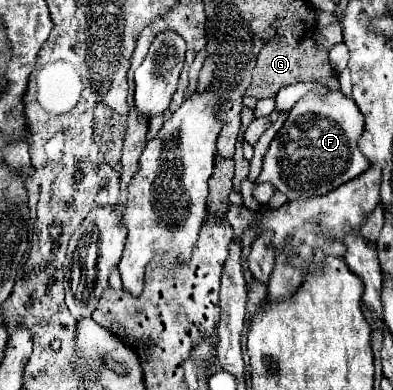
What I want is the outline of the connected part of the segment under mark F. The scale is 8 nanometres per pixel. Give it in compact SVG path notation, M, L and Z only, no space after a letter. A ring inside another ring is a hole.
M328 89L326 95L308 93L288 111L282 129L270 143L262 163L262 173L256 181L272 183L288 197L288 201L326 195L370 167L358 149L362 121L364 117L356 103L342 95L340 89Z

